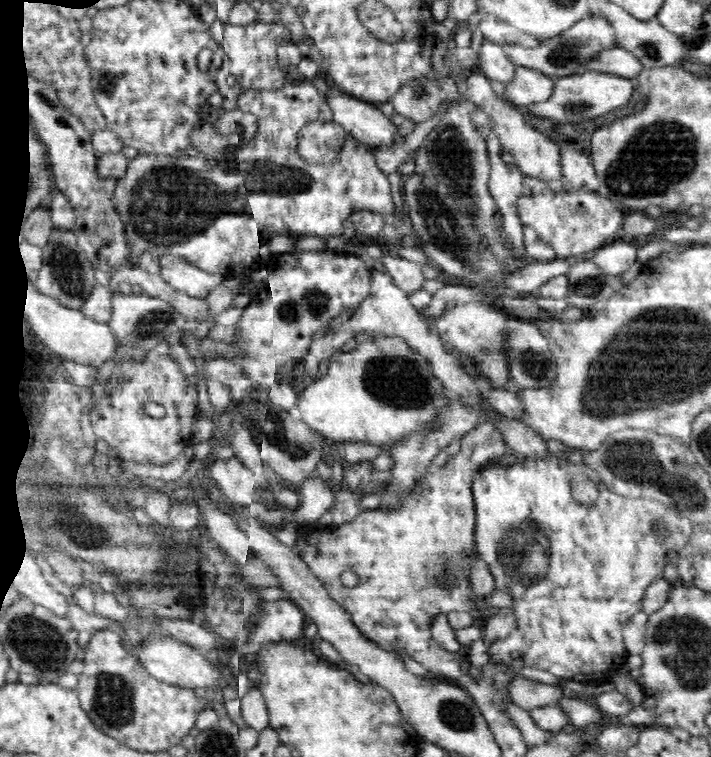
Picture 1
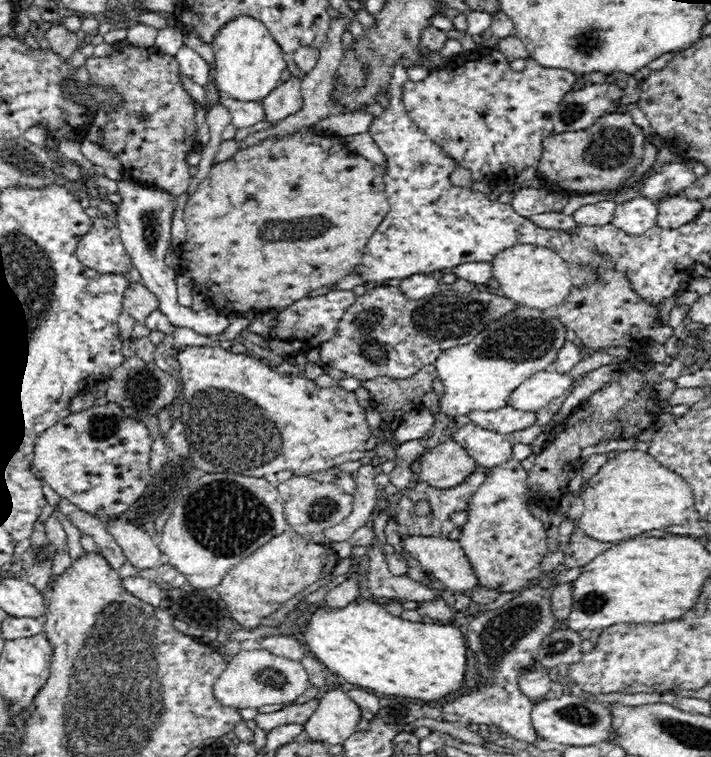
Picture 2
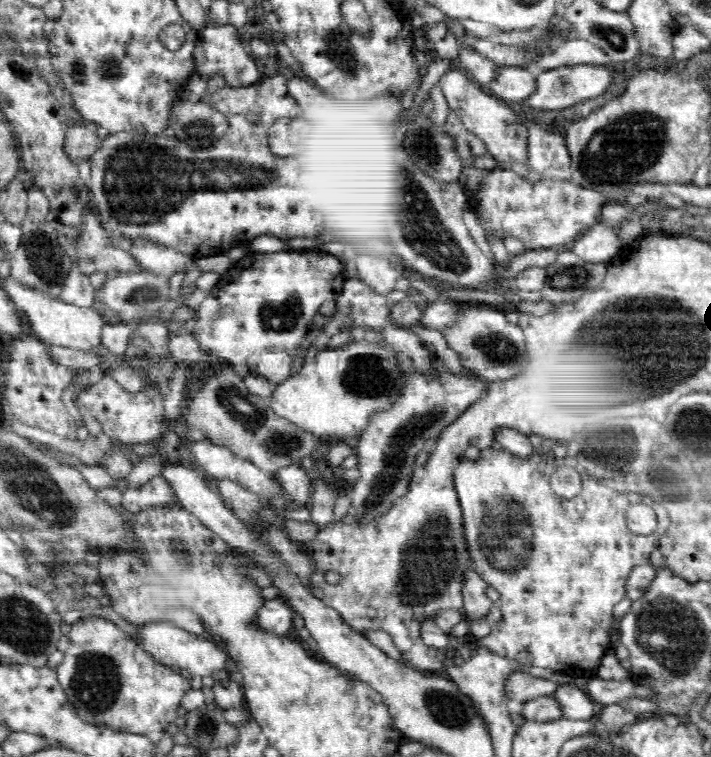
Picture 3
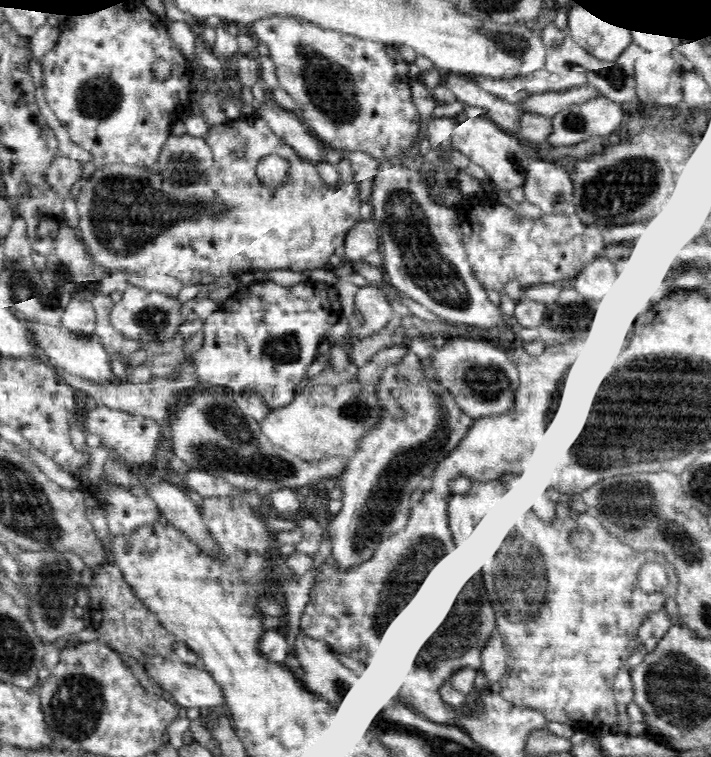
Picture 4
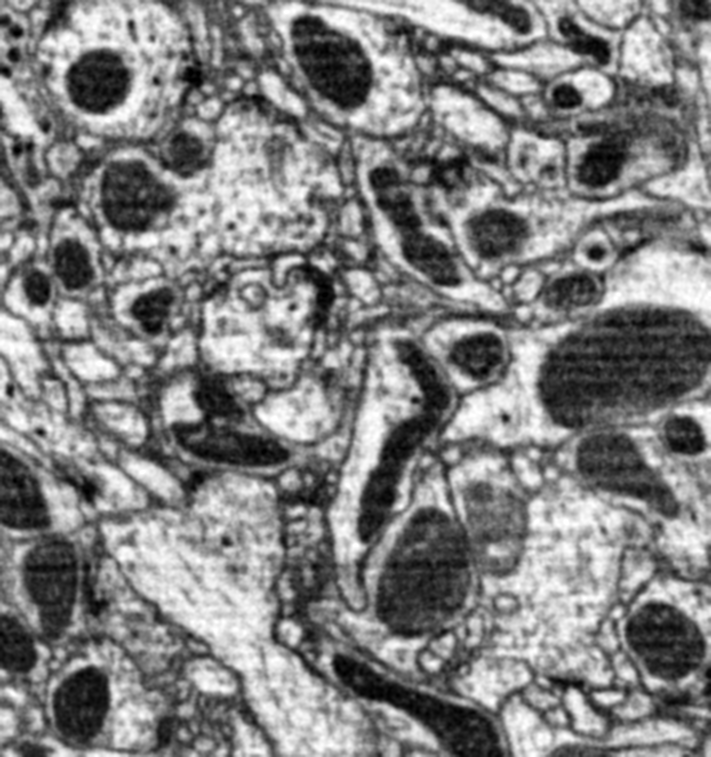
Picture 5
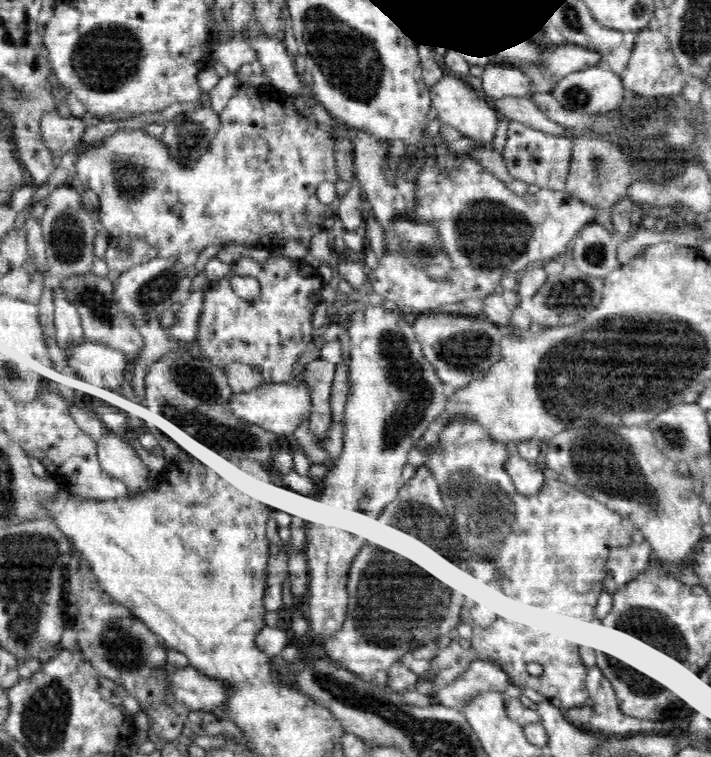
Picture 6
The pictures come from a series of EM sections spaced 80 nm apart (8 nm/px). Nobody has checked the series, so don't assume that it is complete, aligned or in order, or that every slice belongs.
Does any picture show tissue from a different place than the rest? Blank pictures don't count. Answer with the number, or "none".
2

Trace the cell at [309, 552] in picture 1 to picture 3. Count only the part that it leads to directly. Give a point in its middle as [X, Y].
[673, 318]

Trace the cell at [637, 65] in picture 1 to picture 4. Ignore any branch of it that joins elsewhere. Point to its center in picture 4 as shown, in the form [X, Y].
[549, 104]

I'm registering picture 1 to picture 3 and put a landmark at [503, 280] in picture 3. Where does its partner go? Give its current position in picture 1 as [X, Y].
[527, 285]

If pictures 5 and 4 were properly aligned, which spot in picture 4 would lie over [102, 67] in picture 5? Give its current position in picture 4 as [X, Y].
[103, 82]

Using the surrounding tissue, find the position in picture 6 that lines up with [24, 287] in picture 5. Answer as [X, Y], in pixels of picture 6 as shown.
[20, 271]

